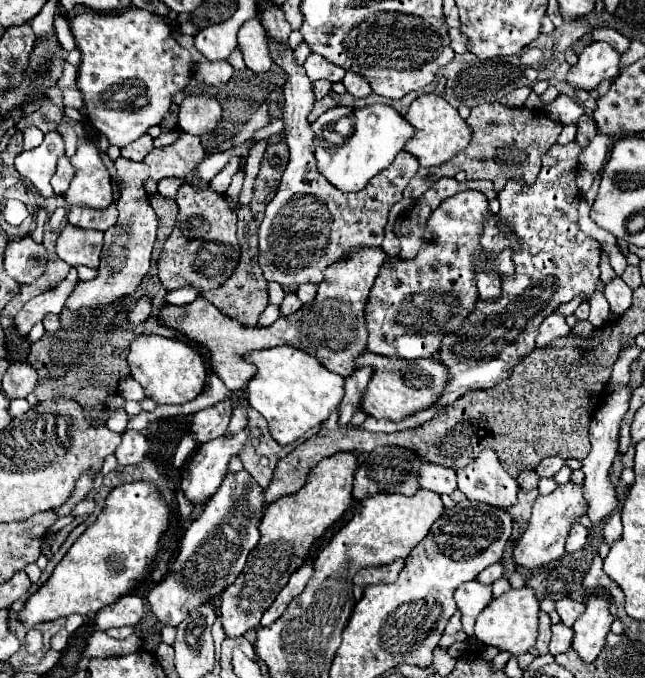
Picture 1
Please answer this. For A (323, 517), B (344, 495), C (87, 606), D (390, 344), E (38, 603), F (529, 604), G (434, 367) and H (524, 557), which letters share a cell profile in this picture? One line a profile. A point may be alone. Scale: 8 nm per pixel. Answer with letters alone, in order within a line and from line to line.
A B
C E
D
F
G
H

